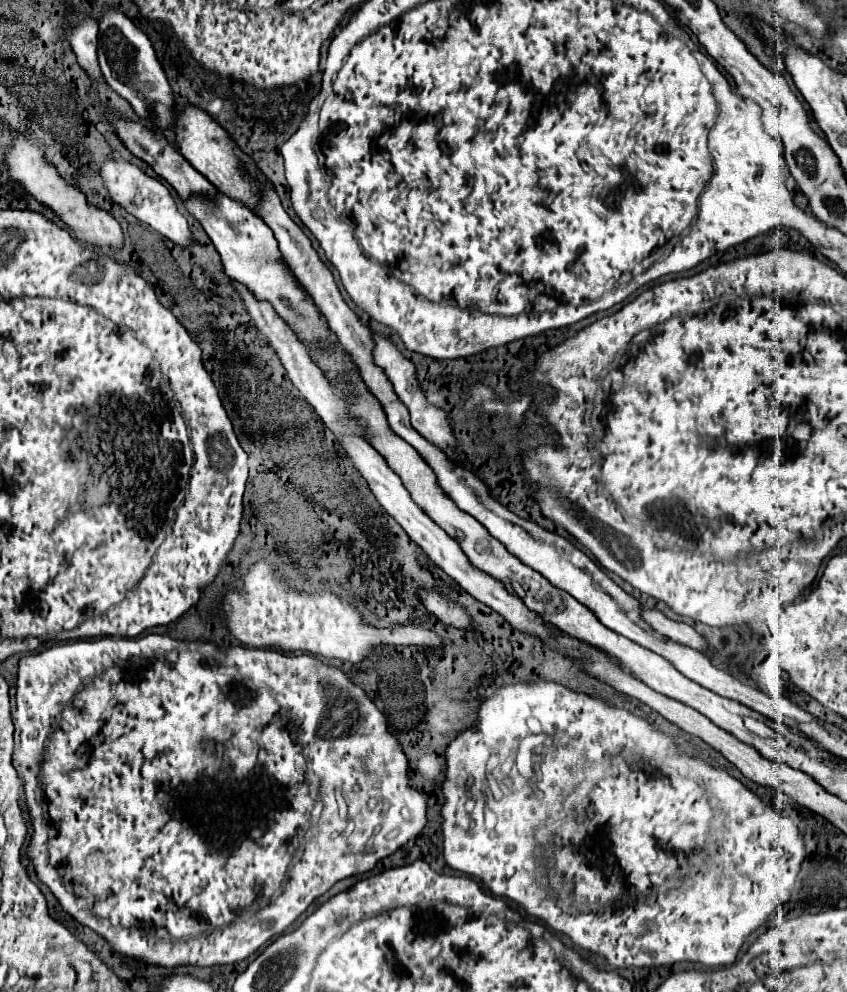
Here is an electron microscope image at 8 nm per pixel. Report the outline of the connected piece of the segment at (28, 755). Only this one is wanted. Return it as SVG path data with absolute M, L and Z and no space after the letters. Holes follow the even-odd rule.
M149 634L146 636L141 636L141 638L121 638L121 636L109 636L109 638L101 638L101 640L77 640L77 642L65 642L65 644L57 644L57 646L51 646L51 648L47 648L47 650L43 650L43 652L37 652L37 654L27 654L27 656L21 656L21 660L19 660L19 666L17 666L17 680L16 680L16 710L15 710L15 720L21 726L21 734L20 734L20 747L14 751L13 753L13 764L19 774L21 776L21 780L23 780L23 788L25 793L25 802L27 802L27 808L29 808L29 816L31 816L31 824L33 824L33 836L31 836L31 844L29 844L29 848L27 848L27 856L29 856L29 860L33 862L33 866L35 866L35 872L37 872L37 878L39 878L39 882L43 882L51 892L53 892L53 896L59 900L59 904L61 904L61 908L69 914L69 916L73 916L79 924L83 924L83 926L87 926L87 928L91 928L93 932L97 932L99 936L103 936L111 946L113 946L113 950L117 952L117 954L123 954L123 956L129 956L129 958L135 958L135 960L139 960L139 962L145 962L145 964L151 964L151 966L163 966L163 968L177 968L177 966L215 966L215 964L235 964L235 962L241 962L241 960L245 960L245 958L249 958L253 952L257 952L265 942L269 942L273 936L277 936L277 934L283 934L291 924L295 924L295 920L307 910L307 906L317 898L317 896L321 896L321 894L325 894L335 882L339 882L339 880L343 880L343 878L349 878L349 876L357 876L357 874L365 874L365 872L369 872L369 870L373 870L375 868L375 864L379 862L379 860L383 860L383 858L387 858L389 854L393 854L395 850L399 850L403 844L407 844L411 838L415 838L423 828L425 828L425 824L427 824L427 800L423 798L423 794L417 790L417 788L413 788L411 784L409 784L409 762L407 762L407 756L403 754L403 748L401 748L401 744L399 744L399 740L397 738L393 738L391 734L389 734L389 730L387 730L387 720L385 720L385 716L383 716L383 712L381 710L377 710L377 706L369 700L369 696L365 694L365 690L361 688L361 686L357 686L355 682L351 682L349 680L349 676L343 672L343 670L339 670L339 668L335 668L335 666L329 666L329 664L325 664L325 662L321 662L319 658L315 658L315 656L311 656L311 654L299 654L299 656L285 656L285 654L279 654L279 652L275 652L275 650L267 650L267 648L247 648L247 646L229 646L229 648L225 648L225 650L221 650L217 644L213 644L213 642L201 642L201 640L177 640L173 639L166 635L158 635L158 634ZM131 656L143 656L143 658L155 658L155 660L129 660ZM53 702L55 704L63 704L63 702L69 702L69 704L65 704L65 708L63 708L63 712L61 712L61 716L55 720L55 724L53 724L53 730L51 730L51 734L49 734L49 728L51 728L51 720L53 720ZM281 706L287 706L287 710L291 710L291 714L301 714L301 738L305 740L305 748L303 748L303 752L305 752L305 756L307 756L307 760L285 760L285 756L273 756L273 752L269 752L269 732L273 732L273 740L277 740L277 744L293 744L293 752L301 752L301 744L299 744L299 740L297 740L297 730L291 726L291 722L289 720L281 720L281 716L279 716L279 710L281 710ZM37 788L43 790L43 808L41 804L37 804ZM287 880L291 882L291 896L277 896L282 895L284 886L287 884Z

